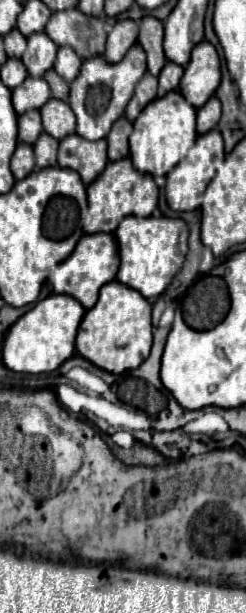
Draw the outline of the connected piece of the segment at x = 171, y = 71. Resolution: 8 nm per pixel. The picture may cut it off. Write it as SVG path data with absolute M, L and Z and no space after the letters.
M166 62L166 66L162 68L160 72L160 90L158 90L158 96L166 94L166 90L176 90L178 88L178 80L182 78L182 72L184 68L174 64L174 62Z

